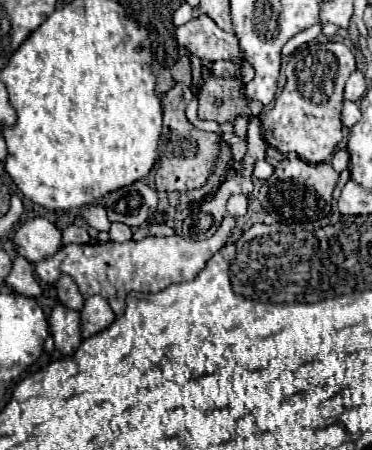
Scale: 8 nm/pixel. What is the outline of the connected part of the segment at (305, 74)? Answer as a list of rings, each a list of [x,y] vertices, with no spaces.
[[[310,43],[296,49],[286,65],[286,85],[282,93],[276,97],[274,107],[260,117],[268,145],[282,153],[296,153],[308,163],[328,161],[334,147],[342,139],[342,91],[348,75],[354,69],[354,53],[344,43]]]

